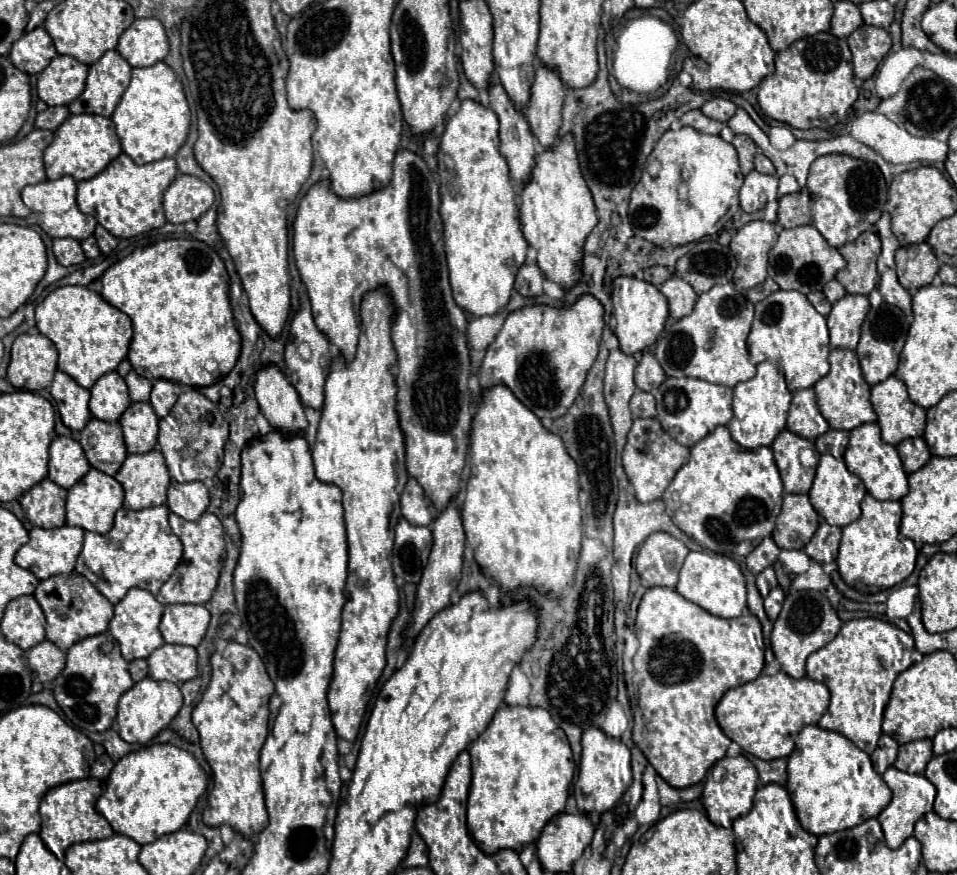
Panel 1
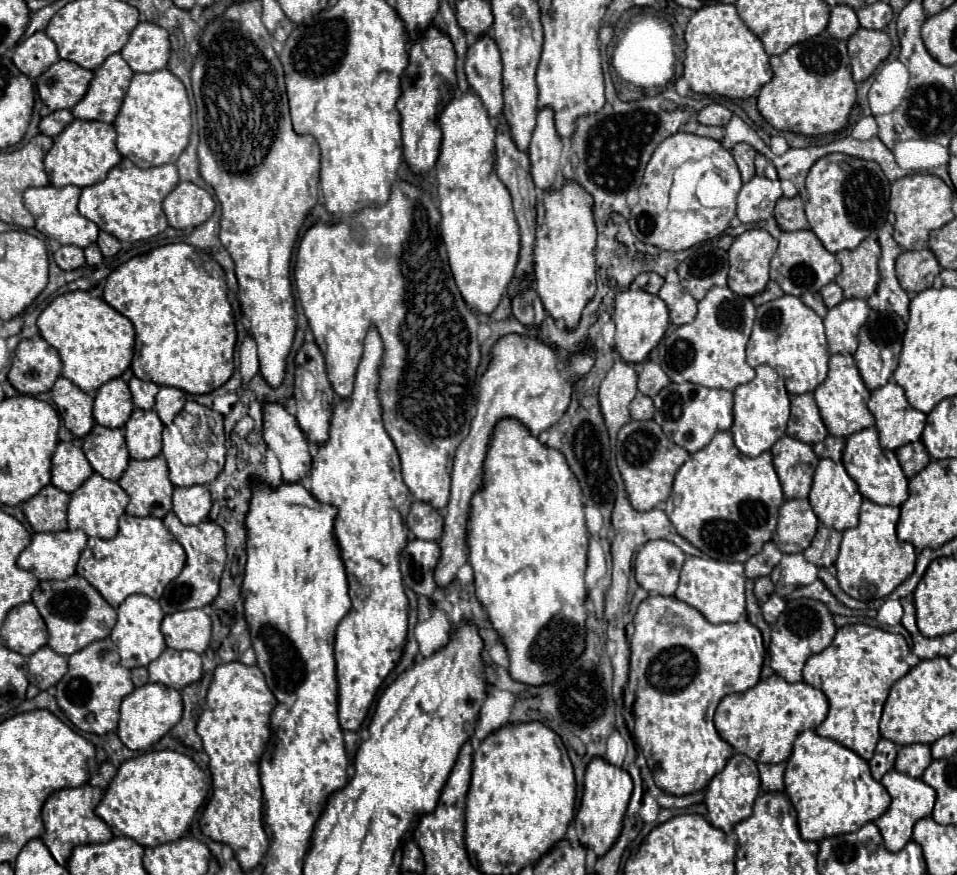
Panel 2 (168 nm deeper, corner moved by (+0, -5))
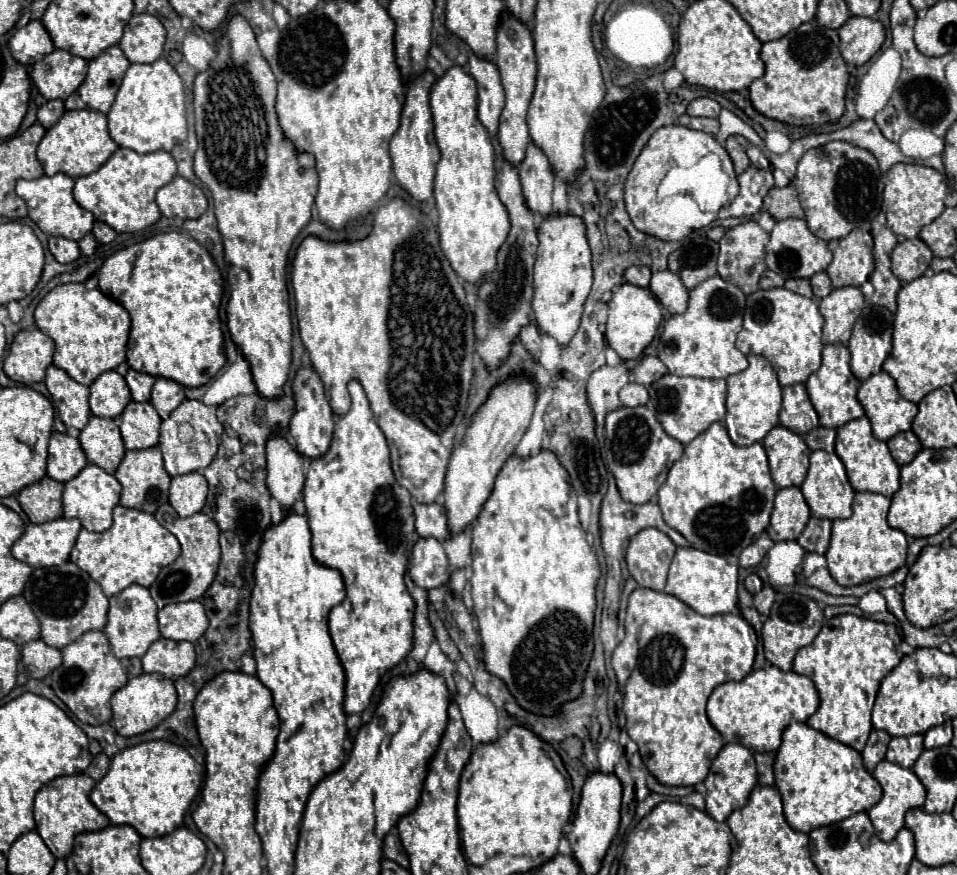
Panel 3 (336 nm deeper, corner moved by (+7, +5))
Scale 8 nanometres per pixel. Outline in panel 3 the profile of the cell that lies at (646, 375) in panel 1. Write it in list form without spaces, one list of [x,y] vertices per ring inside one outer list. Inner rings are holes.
[[[642,356],[640,362],[638,362],[638,366],[632,370],[634,380],[638,384],[642,384],[642,386],[652,384],[654,380],[662,378],[666,372],[668,372],[668,368],[656,356]]]

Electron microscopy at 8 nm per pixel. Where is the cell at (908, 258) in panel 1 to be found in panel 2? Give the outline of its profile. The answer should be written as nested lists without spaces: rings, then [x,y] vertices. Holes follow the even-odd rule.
[[[929,248],[903,252],[897,258],[897,278],[903,290],[917,294],[931,288],[935,276],[941,272],[941,266]]]

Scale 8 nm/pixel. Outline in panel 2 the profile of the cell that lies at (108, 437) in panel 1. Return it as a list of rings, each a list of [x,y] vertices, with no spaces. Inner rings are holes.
[[[95,424],[93,430],[83,438],[83,452],[103,478],[117,482],[129,464],[129,452],[121,428],[105,428]]]

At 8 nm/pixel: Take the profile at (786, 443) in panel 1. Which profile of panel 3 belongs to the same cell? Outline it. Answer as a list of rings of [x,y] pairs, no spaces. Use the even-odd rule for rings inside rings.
[[[784,426],[772,428],[764,438],[764,450],[770,462],[770,474],[778,488],[800,486],[808,472],[810,448],[804,438]]]

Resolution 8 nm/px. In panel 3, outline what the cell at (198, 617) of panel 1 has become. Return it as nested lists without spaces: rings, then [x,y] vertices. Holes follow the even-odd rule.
[[[190,600],[190,602],[180,602],[180,604],[168,604],[168,606],[164,606],[162,610],[158,612],[158,624],[160,629],[160,638],[168,638],[168,640],[186,640],[186,642],[190,642],[190,644],[194,644],[194,652],[195,652],[195,643],[204,632],[206,632],[206,628],[208,628],[208,618],[206,618],[206,612],[204,612],[204,606],[198,602],[198,600]]]

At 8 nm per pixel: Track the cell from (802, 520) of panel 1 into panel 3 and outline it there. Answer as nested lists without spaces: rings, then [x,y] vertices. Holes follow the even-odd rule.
[[[780,488],[776,494],[768,534],[774,542],[796,540],[810,520],[810,508],[800,488]]]

